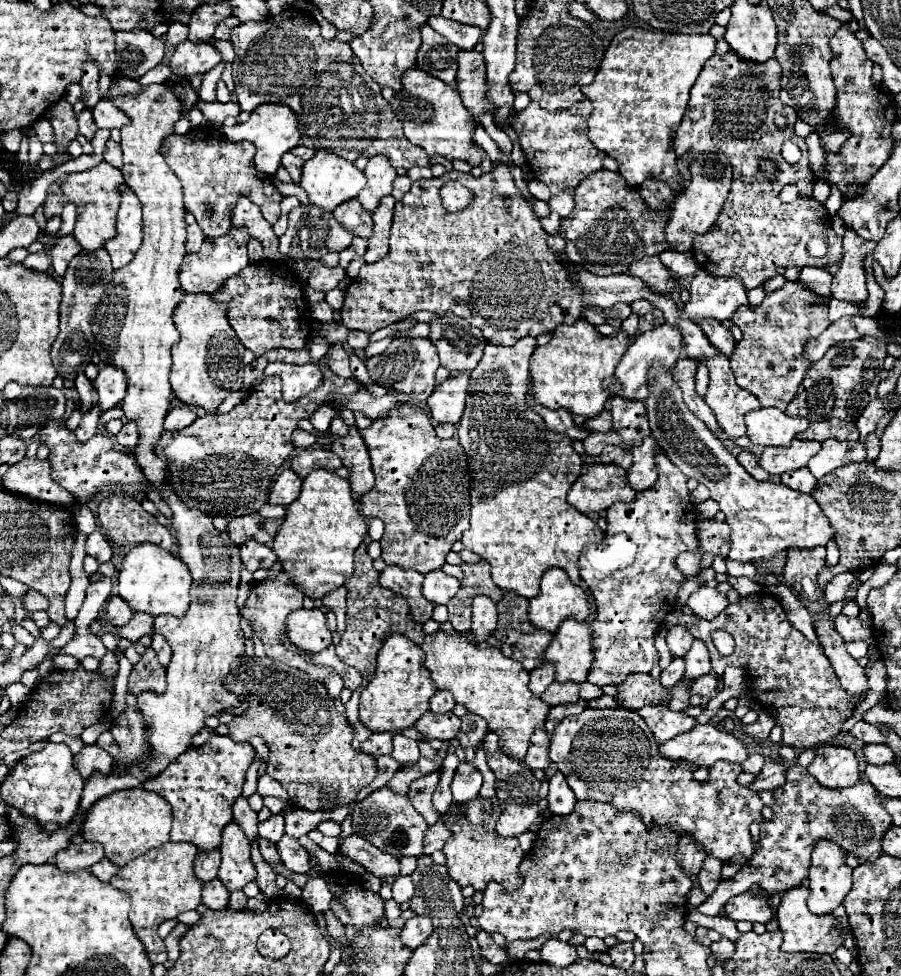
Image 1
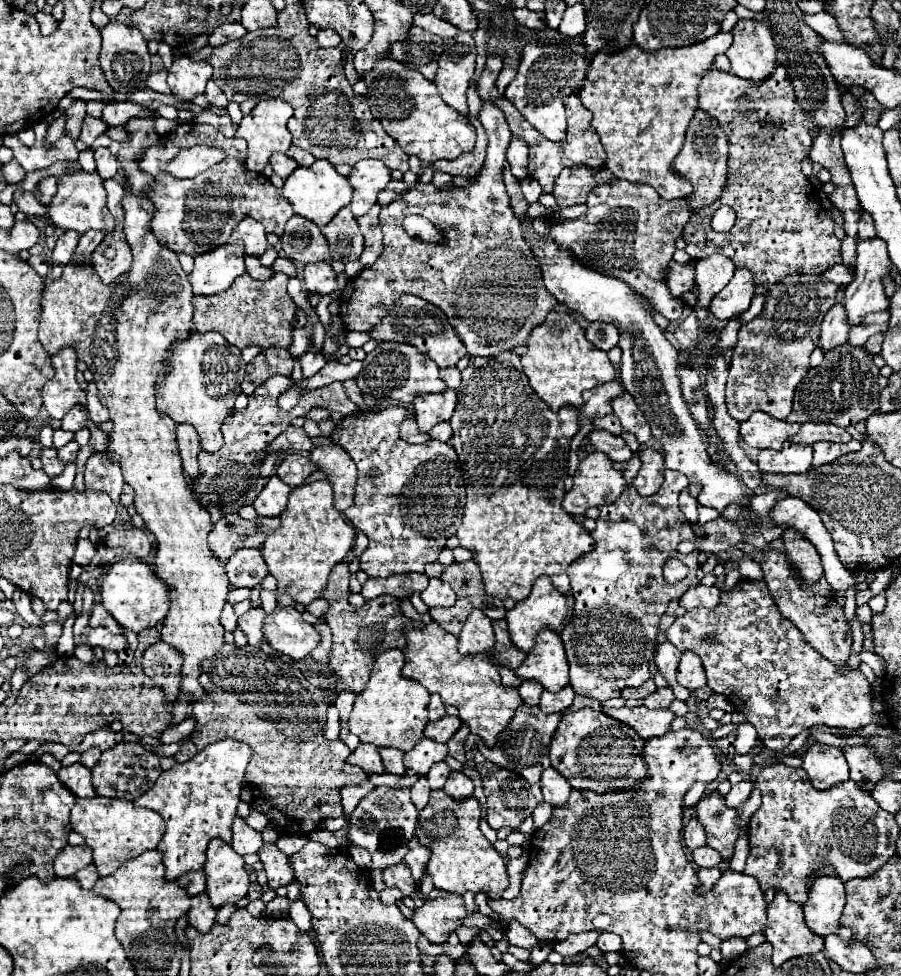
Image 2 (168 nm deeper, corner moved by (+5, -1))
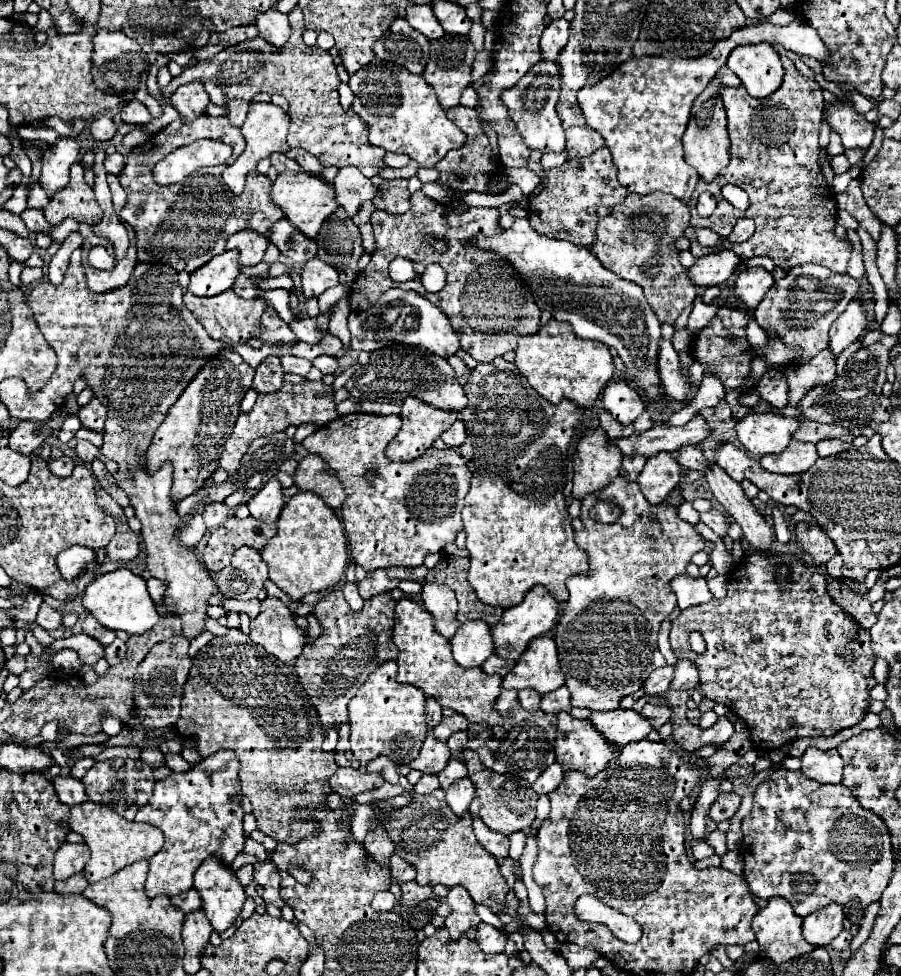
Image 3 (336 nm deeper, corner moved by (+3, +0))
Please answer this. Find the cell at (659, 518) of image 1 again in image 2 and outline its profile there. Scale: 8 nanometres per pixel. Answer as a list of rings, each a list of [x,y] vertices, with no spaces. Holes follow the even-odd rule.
[[[666,470],[664,484],[656,494],[644,498],[632,488],[632,484],[628,484],[626,492],[620,494],[616,502],[612,502],[610,506],[598,508],[600,516],[596,518],[594,532],[590,532],[590,536],[594,538],[594,550],[586,554],[582,560],[578,560],[576,564],[572,564],[570,570],[566,572],[570,576],[574,610],[572,610],[570,622],[562,628],[560,638],[564,642],[566,658],[570,666],[570,686],[574,688],[576,694],[604,702],[608,698],[616,698],[624,688],[640,686],[650,678],[648,664],[654,658],[660,616],[666,612],[668,604],[674,598],[680,598],[686,592],[688,586],[698,584],[696,572],[700,568],[698,564],[700,550],[694,550],[690,554],[680,554],[676,550],[676,546],[682,540],[694,542],[696,538],[692,532],[692,524],[688,522],[688,518],[682,514],[678,506],[678,494],[686,486],[688,486],[688,478],[682,472]],[[668,558],[678,558],[690,568],[684,580],[676,584],[668,584],[664,580],[662,566]]]

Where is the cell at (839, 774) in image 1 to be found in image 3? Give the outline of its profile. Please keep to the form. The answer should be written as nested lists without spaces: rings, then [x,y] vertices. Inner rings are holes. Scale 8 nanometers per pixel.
[[[808,747],[802,755],[802,771],[806,777],[818,783],[840,783],[844,763],[836,749],[820,751],[816,747]]]

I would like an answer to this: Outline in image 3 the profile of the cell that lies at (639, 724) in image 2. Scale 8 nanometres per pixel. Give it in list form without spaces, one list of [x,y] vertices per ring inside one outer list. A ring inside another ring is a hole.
[[[616,709],[616,711],[592,711],[592,725],[604,733],[612,743],[628,745],[630,741],[646,739],[654,729],[652,719],[632,711],[632,709]]]

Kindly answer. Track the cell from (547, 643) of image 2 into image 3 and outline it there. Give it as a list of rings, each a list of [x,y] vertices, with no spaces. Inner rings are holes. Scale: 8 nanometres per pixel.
[[[548,635],[536,637],[526,653],[518,659],[516,667],[504,677],[504,689],[532,687],[538,693],[550,693],[564,685],[564,673],[558,661],[556,641]]]

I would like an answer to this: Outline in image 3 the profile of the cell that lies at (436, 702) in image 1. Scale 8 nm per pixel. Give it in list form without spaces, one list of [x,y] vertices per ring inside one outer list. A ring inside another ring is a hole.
[[[428,697],[428,705],[426,705],[426,713],[428,713],[428,725],[436,727],[442,721],[442,707],[434,697]]]

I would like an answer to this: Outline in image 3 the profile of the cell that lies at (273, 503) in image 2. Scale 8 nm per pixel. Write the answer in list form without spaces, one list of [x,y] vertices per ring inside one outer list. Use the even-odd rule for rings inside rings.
[[[272,477],[246,505],[250,509],[250,515],[264,521],[264,523],[276,523],[278,515],[286,503],[284,489],[276,477]]]

